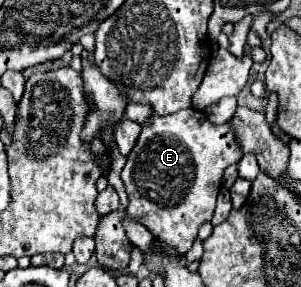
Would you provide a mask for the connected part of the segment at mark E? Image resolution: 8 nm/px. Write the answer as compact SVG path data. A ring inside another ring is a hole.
M182 109L172 115L152 115L152 123L146 125L138 137L136 147L126 159L122 169L122 181L128 193L128 215L140 221L158 241L176 249L178 255L186 255L198 235L198 227L212 219L216 197L222 185L224 169L242 159L242 149L234 141L234 129L230 123L214 125L208 121L204 111Z

